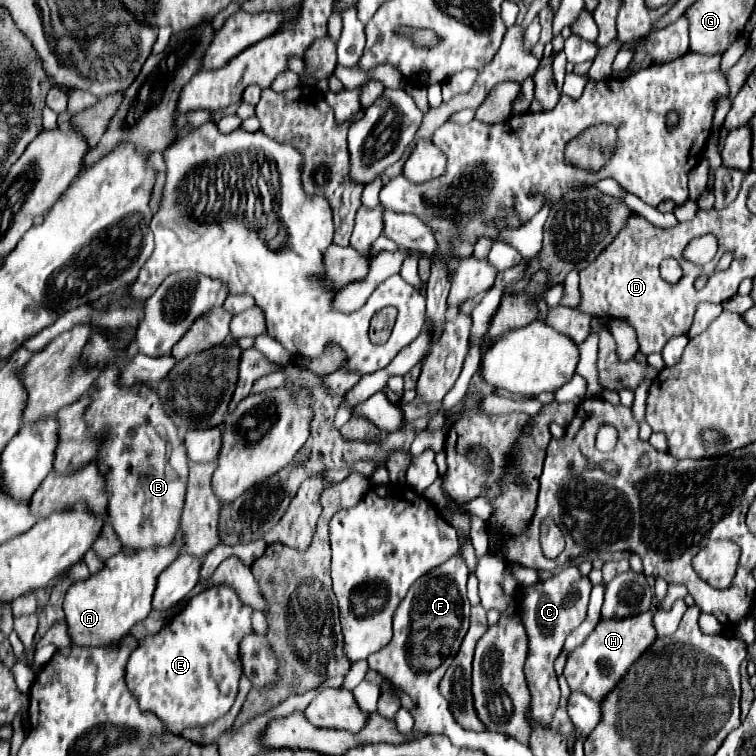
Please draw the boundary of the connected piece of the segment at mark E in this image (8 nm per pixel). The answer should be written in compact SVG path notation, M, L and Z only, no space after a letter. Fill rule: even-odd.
M212 585L200 595L192 597L184 611L154 635L140 639L138 649L130 655L126 665L126 683L128 689L138 699L140 709L154 711L162 721L168 733L182 733L184 727L208 725L214 719L228 713L238 693L238 679L242 675L240 665L240 641L252 631L250 625L252 609L244 605L236 591L228 585Z

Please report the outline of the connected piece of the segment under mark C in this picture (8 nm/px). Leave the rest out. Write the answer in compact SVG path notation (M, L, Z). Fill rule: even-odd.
M576 565L562 569L558 575L546 579L544 583L536 583L524 589L524 597L518 611L522 621L526 623L526 631L530 639L524 673L532 693L532 719L536 725L550 725L558 709L560 687L554 673L554 661L564 649L566 637L584 621L590 591L592 591L590 579L584 577Z

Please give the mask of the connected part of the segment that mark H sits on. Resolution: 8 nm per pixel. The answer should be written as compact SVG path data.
M646 611L626 619L600 621L582 647L568 653L568 663L564 677L570 685L570 691L584 693L594 701L604 701L604 697L624 679L624 673L636 663L636 657L642 657L648 647L656 641L656 629L652 623L654 613Z

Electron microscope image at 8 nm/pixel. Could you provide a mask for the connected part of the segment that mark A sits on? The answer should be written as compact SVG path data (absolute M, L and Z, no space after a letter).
M182 537L170 547L154 549L124 549L106 559L100 573L74 583L64 599L64 613L68 625L68 637L72 647L102 647L112 639L124 637L136 623L144 621L152 611L150 601L158 575L176 559L182 549Z

